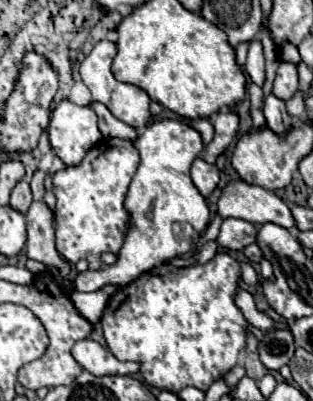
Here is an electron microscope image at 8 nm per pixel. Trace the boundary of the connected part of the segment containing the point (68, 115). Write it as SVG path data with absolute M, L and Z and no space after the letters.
M62 99L54 107L50 117L50 145L68 167L78 165L100 139L96 113L90 105L80 107Z

